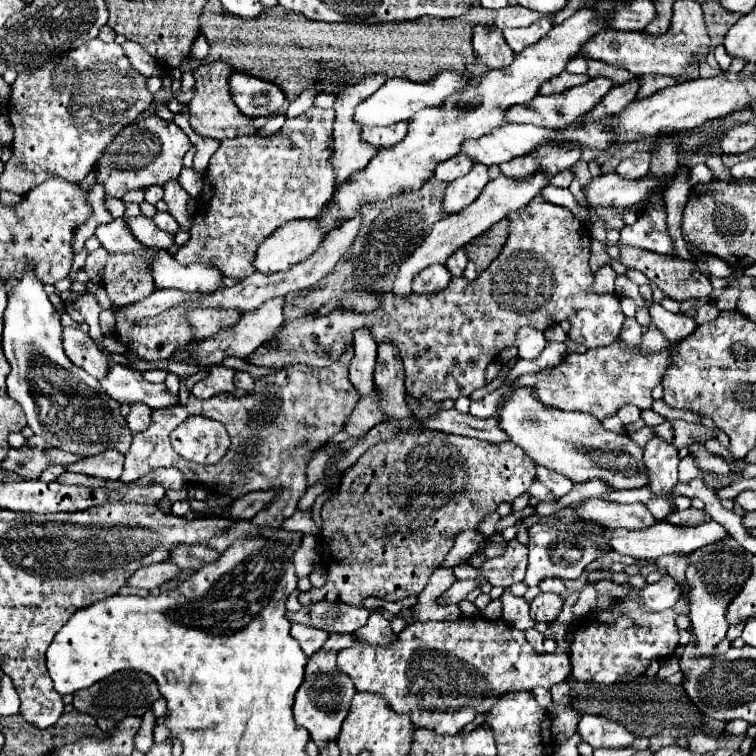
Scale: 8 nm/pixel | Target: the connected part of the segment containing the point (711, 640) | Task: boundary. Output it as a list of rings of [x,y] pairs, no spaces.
[[[723,539],[719,543],[709,543],[691,551],[687,555],[687,581],[689,581],[689,605],[691,605],[691,623],[697,635],[697,649],[705,655],[713,655],[719,641],[725,639],[729,625],[725,623],[725,607],[729,599],[741,591],[741,583],[751,577],[749,563],[753,553],[745,551],[735,539]]]

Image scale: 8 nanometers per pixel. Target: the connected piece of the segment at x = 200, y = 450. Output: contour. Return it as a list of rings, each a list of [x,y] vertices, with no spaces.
[[[189,417],[173,431],[171,445],[189,461],[217,463],[227,453],[231,439],[221,423],[205,417]]]

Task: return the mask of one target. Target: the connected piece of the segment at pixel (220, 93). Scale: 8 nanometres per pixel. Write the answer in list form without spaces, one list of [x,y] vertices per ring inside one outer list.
[[[211,61],[193,71],[195,77],[195,97],[189,101],[189,121],[191,127],[201,135],[201,137],[211,137],[211,139],[227,139],[227,137],[241,137],[241,135],[253,135],[253,119],[243,115],[235,105],[229,95],[229,85],[227,79],[231,75],[231,67],[221,61]]]

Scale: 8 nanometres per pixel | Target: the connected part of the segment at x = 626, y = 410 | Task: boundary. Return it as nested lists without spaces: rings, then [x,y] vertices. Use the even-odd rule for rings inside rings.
[[[625,405],[625,407],[621,407],[621,411],[617,413],[617,417],[619,417],[625,425],[629,425],[629,423],[635,423],[635,421],[641,417],[641,411],[639,411],[637,407]]]

